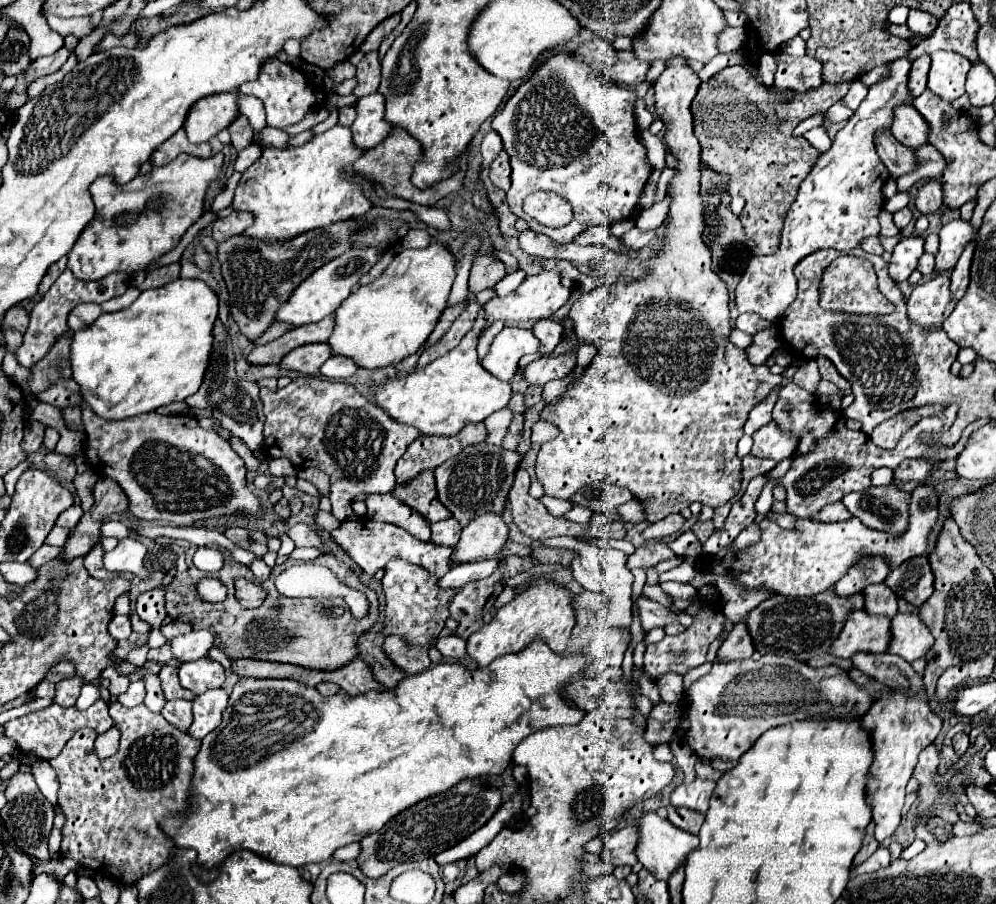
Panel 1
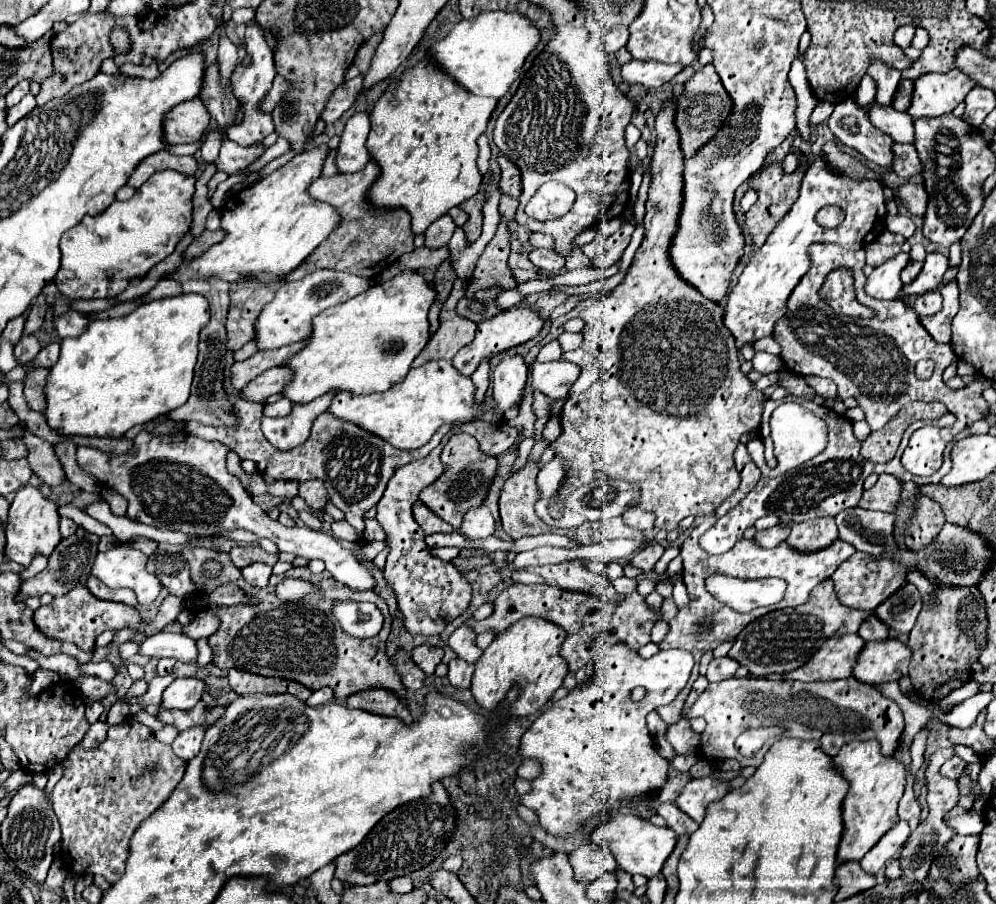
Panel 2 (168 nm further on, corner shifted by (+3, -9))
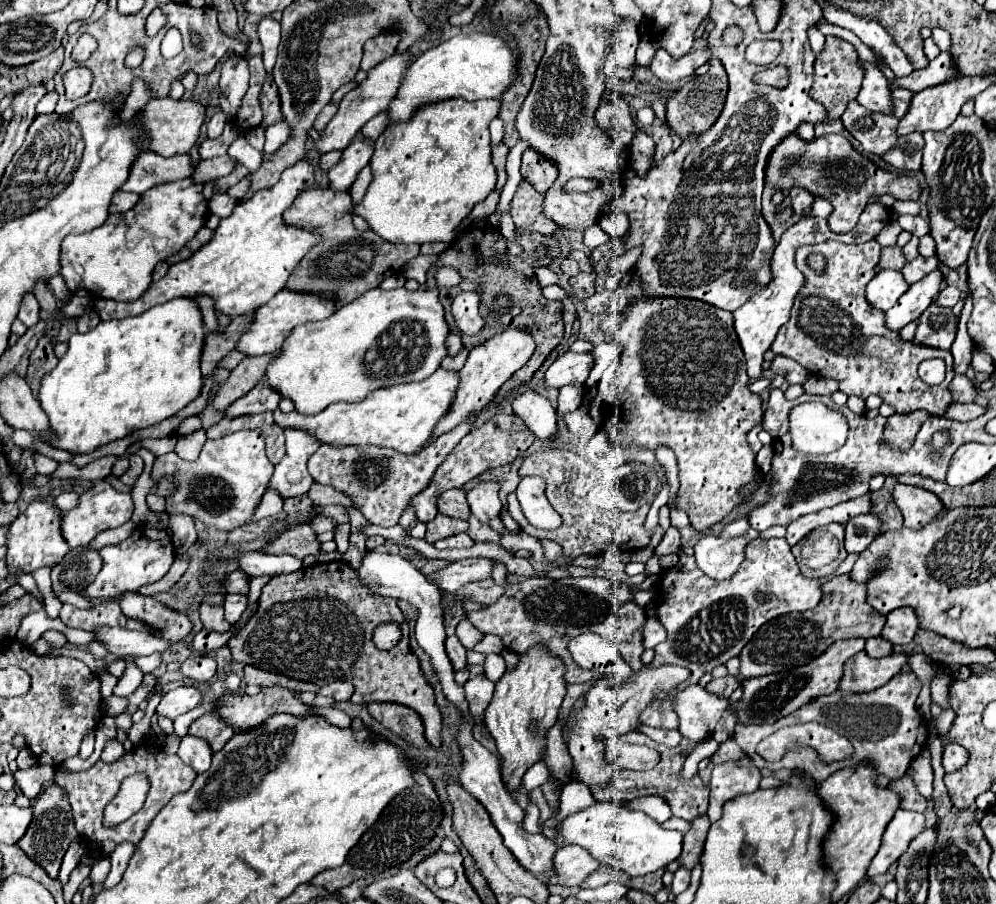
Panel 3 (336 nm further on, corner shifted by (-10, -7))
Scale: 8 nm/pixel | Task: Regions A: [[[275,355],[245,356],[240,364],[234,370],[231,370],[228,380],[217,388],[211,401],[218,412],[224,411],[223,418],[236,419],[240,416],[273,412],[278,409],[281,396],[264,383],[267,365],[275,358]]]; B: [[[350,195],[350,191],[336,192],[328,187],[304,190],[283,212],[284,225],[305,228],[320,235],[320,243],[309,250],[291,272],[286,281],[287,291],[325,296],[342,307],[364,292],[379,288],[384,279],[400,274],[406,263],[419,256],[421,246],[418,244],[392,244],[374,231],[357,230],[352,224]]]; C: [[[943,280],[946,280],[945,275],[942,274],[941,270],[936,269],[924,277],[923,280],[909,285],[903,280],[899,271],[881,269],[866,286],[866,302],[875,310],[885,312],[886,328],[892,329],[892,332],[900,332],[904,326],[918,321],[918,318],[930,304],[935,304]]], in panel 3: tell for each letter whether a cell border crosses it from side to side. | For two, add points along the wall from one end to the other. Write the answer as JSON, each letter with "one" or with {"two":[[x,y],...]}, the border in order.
{"A":{"two":[[263,382],[254,385],[223,410]]},"B":"one","C":{"two":[[909,285],[907,290],[885,313]]}}

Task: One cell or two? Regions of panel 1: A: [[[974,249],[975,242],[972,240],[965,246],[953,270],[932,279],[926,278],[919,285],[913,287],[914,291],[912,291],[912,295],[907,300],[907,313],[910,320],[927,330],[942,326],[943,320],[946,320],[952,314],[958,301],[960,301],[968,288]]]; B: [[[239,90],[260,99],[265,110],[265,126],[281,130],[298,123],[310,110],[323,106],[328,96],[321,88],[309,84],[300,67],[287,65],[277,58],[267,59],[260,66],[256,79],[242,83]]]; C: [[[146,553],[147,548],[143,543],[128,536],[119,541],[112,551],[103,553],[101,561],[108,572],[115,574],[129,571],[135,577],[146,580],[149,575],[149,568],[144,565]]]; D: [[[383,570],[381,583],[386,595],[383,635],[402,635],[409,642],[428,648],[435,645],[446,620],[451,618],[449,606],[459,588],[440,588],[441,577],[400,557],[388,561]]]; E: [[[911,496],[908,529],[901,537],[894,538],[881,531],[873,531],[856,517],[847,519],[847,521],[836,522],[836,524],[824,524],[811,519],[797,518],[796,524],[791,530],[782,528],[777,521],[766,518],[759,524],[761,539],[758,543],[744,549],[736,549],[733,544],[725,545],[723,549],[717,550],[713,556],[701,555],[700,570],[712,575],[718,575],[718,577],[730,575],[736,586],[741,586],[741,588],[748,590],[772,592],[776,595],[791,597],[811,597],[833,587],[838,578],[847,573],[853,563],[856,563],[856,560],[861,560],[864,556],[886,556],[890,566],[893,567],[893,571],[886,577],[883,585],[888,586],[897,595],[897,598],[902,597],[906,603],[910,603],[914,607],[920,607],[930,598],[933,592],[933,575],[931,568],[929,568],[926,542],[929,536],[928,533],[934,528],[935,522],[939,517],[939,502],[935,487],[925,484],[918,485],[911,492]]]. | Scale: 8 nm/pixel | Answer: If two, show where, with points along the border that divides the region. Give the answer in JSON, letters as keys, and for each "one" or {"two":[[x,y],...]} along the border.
{"A":{"two":[[948,273],[950,301],[943,310],[943,319]]},"B":"one","C":"one","D":"one","E":{"two":[[926,554],[914,555],[893,568]]}}

